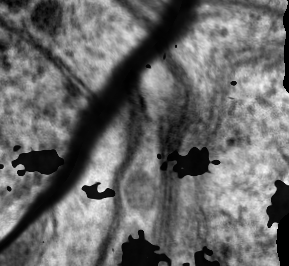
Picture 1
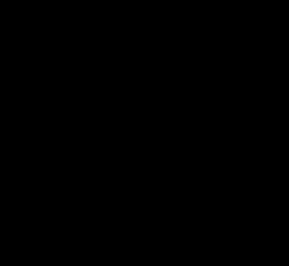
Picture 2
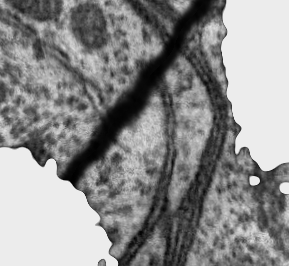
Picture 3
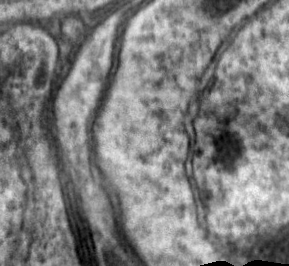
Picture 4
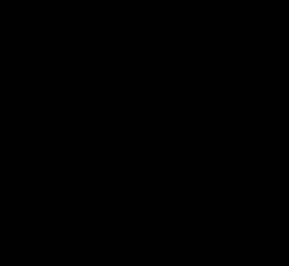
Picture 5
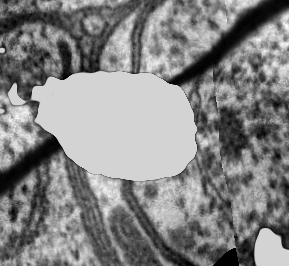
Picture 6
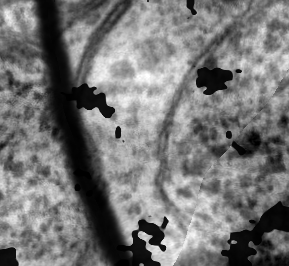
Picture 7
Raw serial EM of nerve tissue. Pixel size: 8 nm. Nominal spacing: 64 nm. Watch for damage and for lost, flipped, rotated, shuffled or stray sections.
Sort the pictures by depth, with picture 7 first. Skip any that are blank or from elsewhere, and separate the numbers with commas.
7, 1, 6, 4, 3

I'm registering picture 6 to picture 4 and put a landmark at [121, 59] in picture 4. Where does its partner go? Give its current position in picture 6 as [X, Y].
[142, 58]

